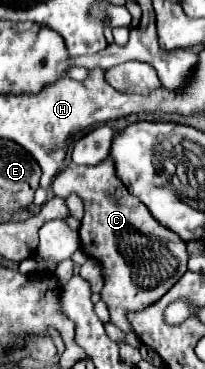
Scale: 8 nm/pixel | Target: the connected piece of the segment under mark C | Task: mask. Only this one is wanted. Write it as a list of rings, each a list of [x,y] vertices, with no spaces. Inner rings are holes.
[[[111,159],[93,167],[71,163],[55,177],[53,191],[59,197],[75,193],[83,199],[85,217],[79,227],[81,249],[101,265],[101,277],[105,281],[101,299],[107,303],[111,321],[119,329],[131,331],[127,313],[153,305],[153,301],[161,299],[163,293],[187,271],[189,253],[185,241],[181,241],[171,229],[165,229],[165,225],[161,225],[137,197],[129,195],[125,185],[115,177]]]

